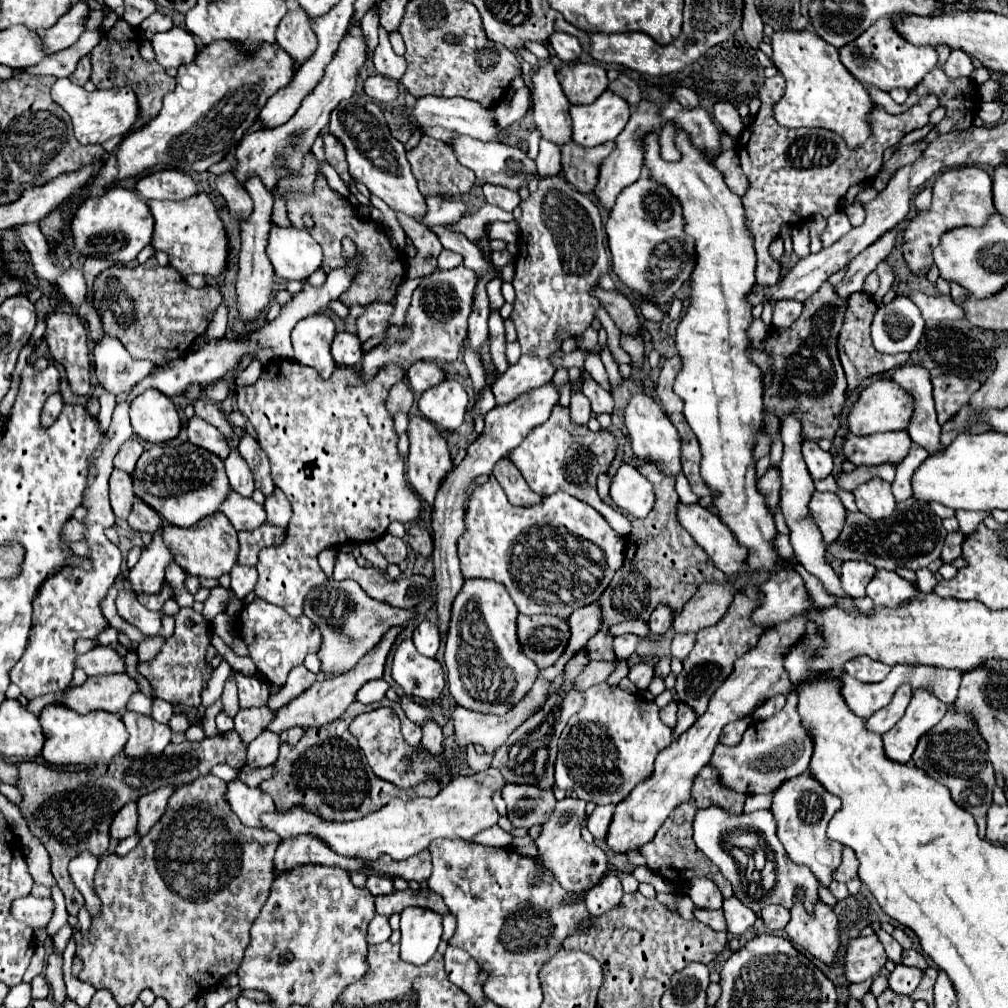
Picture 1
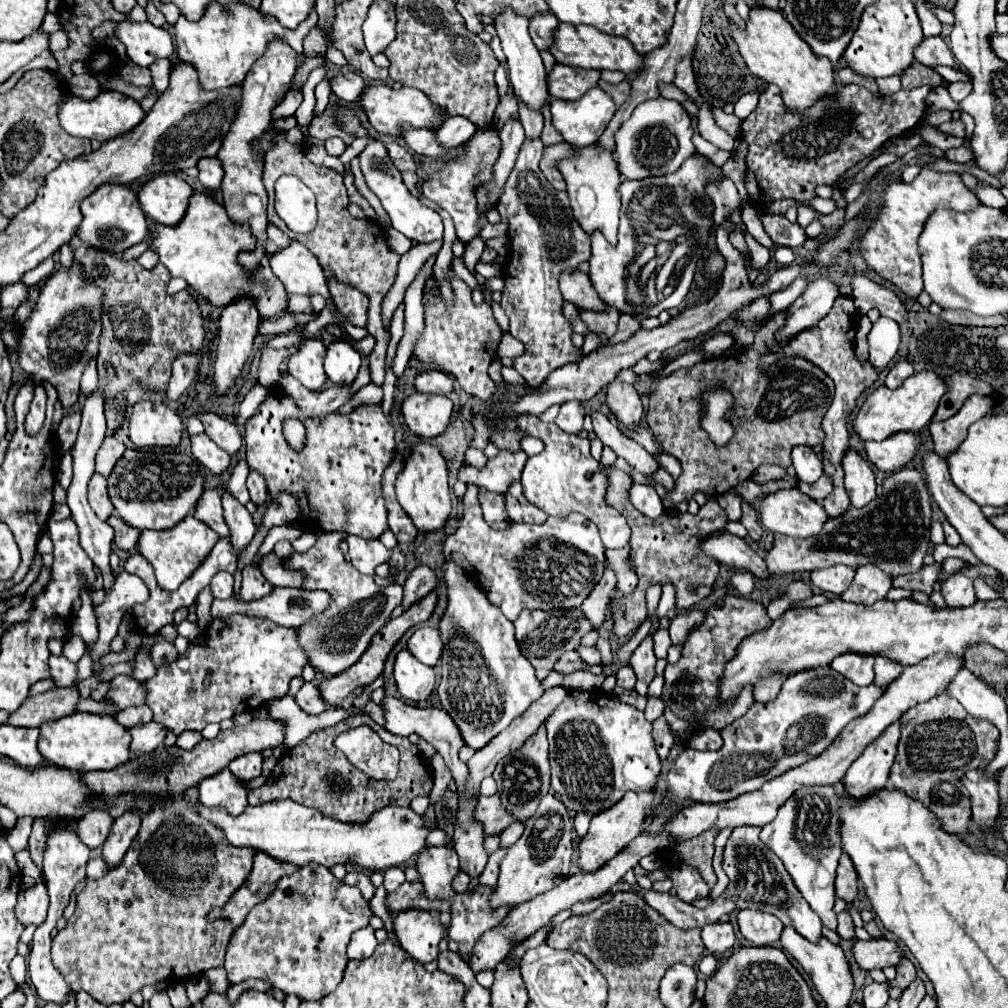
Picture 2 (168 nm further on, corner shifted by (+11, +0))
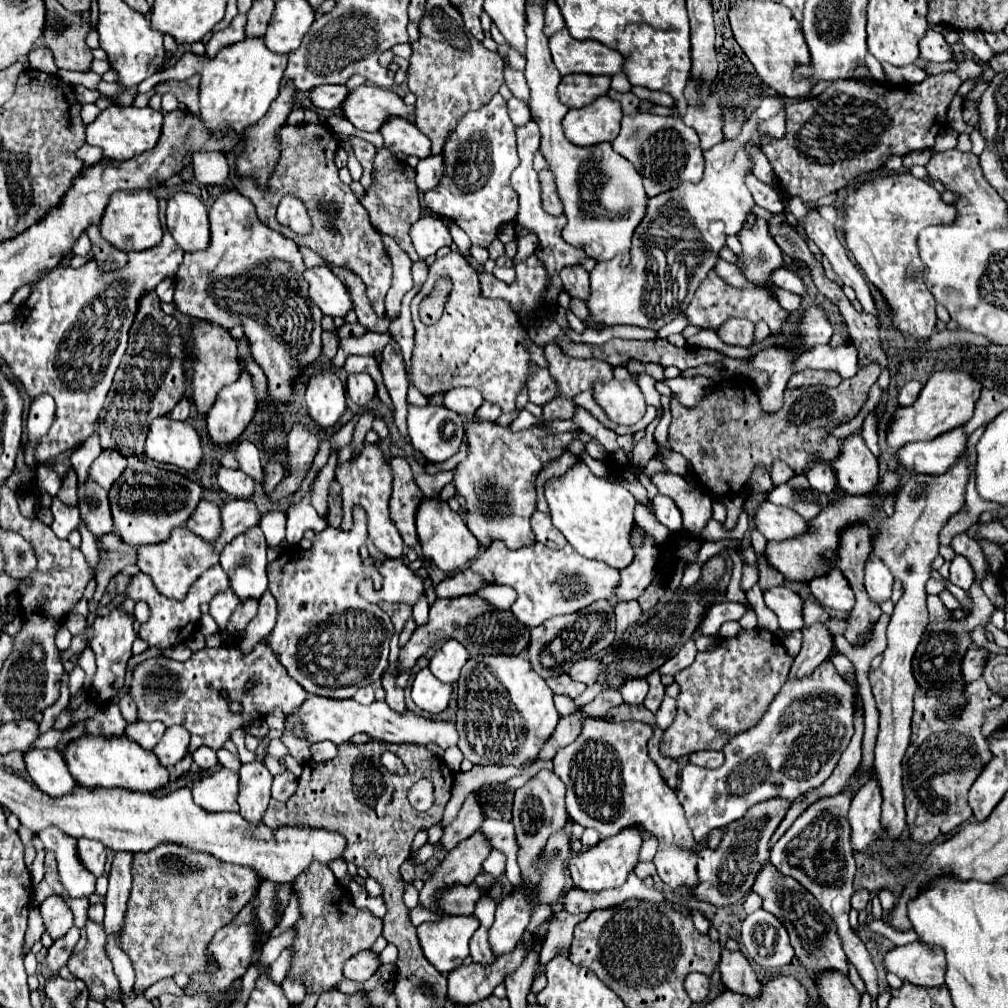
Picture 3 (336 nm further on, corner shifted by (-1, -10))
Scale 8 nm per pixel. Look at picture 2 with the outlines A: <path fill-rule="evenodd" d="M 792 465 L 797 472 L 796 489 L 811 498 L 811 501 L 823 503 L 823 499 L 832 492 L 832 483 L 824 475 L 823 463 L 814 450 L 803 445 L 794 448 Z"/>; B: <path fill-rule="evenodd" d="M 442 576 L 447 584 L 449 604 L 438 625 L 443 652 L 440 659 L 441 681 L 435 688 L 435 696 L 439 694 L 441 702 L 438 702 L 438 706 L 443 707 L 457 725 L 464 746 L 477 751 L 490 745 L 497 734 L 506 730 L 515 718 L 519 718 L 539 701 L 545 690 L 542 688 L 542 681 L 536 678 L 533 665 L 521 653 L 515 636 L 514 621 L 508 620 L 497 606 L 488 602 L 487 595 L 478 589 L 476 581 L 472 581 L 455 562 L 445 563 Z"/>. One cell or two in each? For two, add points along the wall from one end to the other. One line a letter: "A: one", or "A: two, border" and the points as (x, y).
A: two, border (823, 475), (817, 481), (798, 481)
B: one

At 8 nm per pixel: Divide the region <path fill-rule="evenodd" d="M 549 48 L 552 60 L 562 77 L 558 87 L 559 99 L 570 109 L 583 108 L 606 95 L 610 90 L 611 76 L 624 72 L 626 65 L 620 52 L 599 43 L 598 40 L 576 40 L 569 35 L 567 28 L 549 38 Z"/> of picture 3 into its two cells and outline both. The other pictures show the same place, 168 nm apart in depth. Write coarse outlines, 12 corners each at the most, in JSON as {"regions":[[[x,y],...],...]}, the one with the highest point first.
{"regions":[[[567,28],[549,38],[561,77],[624,72],[620,52],[576,40]],[[562,76],[558,95],[583,108],[610,90],[611,77]]]}

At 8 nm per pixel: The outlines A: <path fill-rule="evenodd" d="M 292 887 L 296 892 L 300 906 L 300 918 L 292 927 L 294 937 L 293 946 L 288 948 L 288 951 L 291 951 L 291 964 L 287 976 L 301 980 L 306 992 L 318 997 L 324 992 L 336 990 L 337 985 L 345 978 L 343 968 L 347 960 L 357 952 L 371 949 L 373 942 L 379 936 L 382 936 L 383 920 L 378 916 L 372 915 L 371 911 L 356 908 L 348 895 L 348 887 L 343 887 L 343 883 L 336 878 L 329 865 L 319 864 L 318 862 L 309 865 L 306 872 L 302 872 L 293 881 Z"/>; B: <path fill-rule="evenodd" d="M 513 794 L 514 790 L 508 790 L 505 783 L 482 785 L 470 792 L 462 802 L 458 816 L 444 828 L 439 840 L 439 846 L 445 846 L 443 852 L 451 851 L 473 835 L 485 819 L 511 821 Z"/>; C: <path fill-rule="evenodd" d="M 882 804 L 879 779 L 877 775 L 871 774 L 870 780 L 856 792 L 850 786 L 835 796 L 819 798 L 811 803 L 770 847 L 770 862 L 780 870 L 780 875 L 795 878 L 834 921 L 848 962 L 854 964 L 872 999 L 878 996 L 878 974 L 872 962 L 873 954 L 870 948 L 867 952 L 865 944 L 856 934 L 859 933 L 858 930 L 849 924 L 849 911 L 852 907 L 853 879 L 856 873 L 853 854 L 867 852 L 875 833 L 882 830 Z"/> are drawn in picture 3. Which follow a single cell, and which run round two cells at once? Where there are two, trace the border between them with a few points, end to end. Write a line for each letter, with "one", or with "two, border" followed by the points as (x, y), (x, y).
A: one
B: two, border (478, 789), (476, 794), (479, 806), (486, 818)
C: two, border (855, 792), (847, 812), (847, 820), (850, 824), (850, 844), (855, 852)

